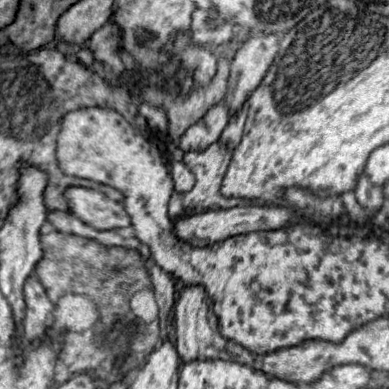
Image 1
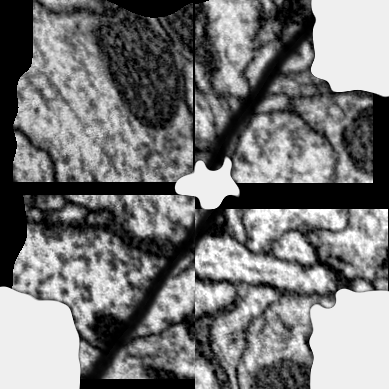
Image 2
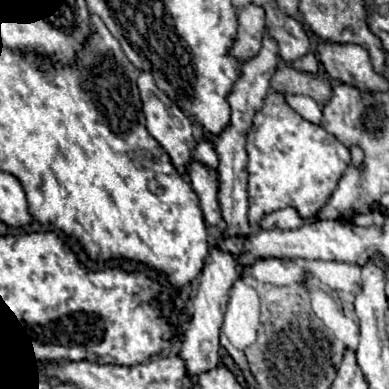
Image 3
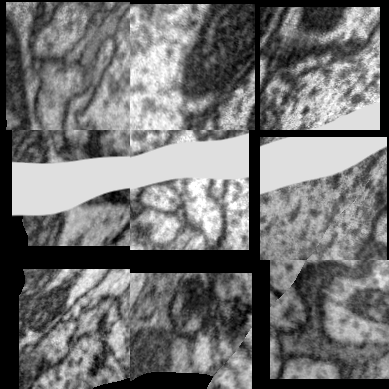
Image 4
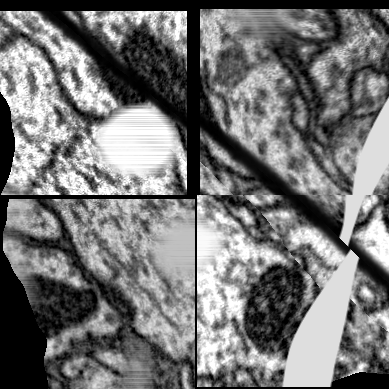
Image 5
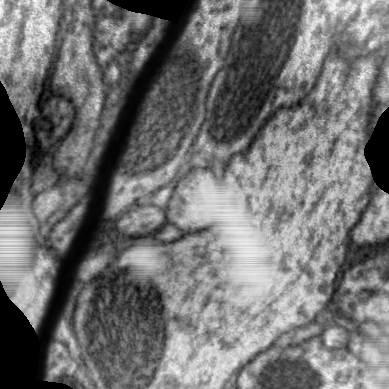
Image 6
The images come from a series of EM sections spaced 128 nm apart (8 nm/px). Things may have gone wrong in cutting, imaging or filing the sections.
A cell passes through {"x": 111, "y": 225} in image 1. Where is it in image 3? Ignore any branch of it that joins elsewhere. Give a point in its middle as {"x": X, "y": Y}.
{"x": 286, "y": 218}

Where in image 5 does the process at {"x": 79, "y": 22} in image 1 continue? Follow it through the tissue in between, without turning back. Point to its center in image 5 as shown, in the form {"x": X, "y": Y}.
{"x": 372, "y": 94}

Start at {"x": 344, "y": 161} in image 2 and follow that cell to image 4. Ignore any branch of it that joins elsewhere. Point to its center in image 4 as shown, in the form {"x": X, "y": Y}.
{"x": 58, "y": 84}

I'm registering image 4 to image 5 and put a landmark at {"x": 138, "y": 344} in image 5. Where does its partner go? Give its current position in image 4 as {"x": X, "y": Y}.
{"x": 334, "y": 338}

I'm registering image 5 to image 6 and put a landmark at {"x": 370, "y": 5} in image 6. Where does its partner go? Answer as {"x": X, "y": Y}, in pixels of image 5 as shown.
{"x": 12, "y": 35}

